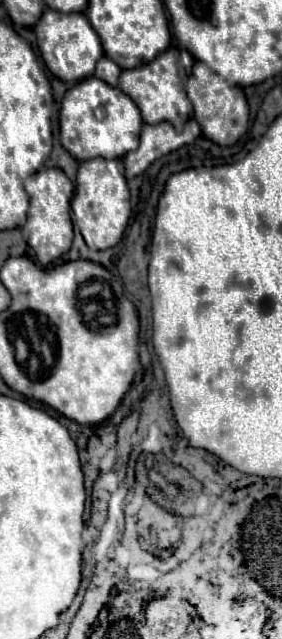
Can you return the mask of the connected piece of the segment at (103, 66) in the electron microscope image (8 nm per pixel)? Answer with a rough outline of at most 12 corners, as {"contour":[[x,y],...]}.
{"contour":[[102,57],[98,61],[98,79],[118,85],[120,67],[110,59]]}

